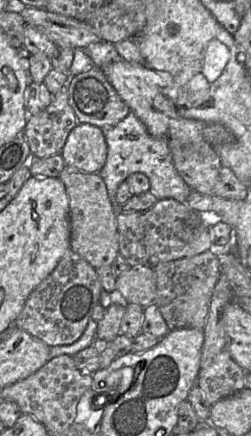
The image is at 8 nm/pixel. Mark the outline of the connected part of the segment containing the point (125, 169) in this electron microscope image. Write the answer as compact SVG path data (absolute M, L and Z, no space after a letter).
M131 112L116 125L102 129L107 144L107 159L98 174L104 180L108 196L117 212L121 206L116 203L117 189L136 172L141 172L149 178L149 191L157 199L172 198L180 203L186 203L192 189L177 172L166 138L151 136L146 126Z

